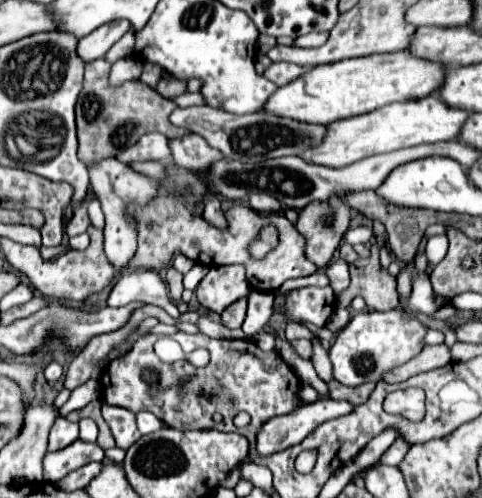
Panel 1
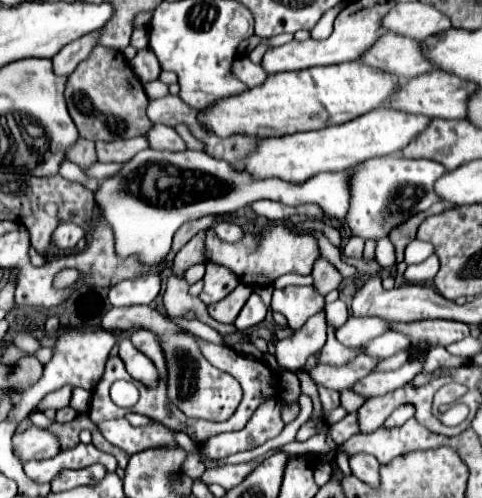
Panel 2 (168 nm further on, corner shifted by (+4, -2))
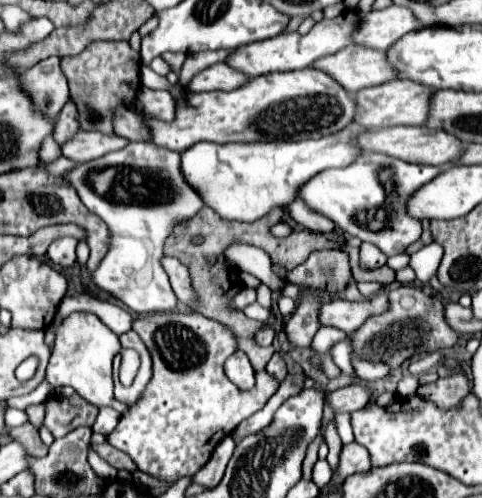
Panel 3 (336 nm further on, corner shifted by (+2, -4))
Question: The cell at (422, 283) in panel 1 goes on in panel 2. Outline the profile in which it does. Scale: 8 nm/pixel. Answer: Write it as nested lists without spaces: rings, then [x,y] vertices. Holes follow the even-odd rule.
[[[351,316],[347,320],[347,324],[337,330],[337,340],[343,346],[355,348],[355,346],[361,346],[361,344],[369,342],[371,338],[387,332],[389,324],[391,322],[385,322],[381,318],[355,318],[355,316]]]

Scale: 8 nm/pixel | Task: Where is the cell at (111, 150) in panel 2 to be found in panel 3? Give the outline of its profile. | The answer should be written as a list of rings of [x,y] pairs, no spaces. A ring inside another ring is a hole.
[[[81,130],[71,142],[67,142],[61,152],[63,156],[83,164],[83,162],[91,162],[95,158],[101,158],[113,150],[125,148],[129,144],[129,140],[117,136],[117,134],[101,134],[101,132],[85,132]]]

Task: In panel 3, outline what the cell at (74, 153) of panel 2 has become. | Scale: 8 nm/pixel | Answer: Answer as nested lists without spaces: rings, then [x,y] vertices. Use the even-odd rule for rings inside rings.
[[[67,102],[63,106],[63,110],[59,112],[59,118],[57,118],[57,126],[55,126],[55,132],[53,132],[53,138],[59,146],[67,144],[77,132],[81,130],[79,122],[77,122],[77,108],[73,102]]]

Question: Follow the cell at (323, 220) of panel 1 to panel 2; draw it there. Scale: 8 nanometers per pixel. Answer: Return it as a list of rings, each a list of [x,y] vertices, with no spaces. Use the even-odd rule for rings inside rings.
[[[319,258],[319,260],[315,262],[311,276],[313,276],[313,288],[315,288],[319,294],[323,292],[323,296],[329,294],[331,290],[339,288],[339,284],[341,284],[341,280],[343,280],[343,276],[339,274],[339,270],[337,270],[335,266],[331,266],[325,258]]]

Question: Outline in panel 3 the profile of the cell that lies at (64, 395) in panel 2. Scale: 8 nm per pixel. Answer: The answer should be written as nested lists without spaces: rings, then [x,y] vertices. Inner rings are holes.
[[[45,402],[43,404],[35,404],[35,406],[29,406],[27,408],[27,416],[29,416],[31,424],[35,424],[39,428],[41,422],[43,422],[43,418],[45,418]]]

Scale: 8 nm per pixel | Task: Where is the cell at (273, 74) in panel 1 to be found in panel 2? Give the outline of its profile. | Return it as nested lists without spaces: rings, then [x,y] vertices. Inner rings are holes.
[[[247,56],[243,58],[235,58],[231,64],[231,74],[241,80],[243,84],[247,84],[247,88],[259,86],[261,82],[265,82],[267,74],[263,72],[263,68],[259,64],[253,64]]]

